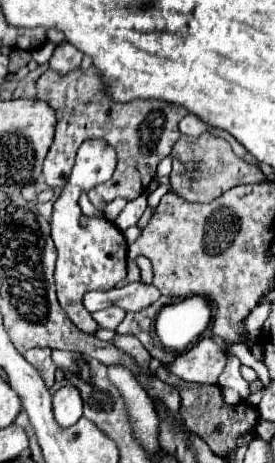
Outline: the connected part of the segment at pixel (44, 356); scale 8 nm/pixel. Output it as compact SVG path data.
M37 347L37 349L29 349L27 353L25 353L25 359L39 371L39 375L43 377L43 381L45 381L45 385L47 387L51 387L53 385L53 375L55 375L55 365L53 365L53 361L51 361L51 349L41 349L41 347Z

